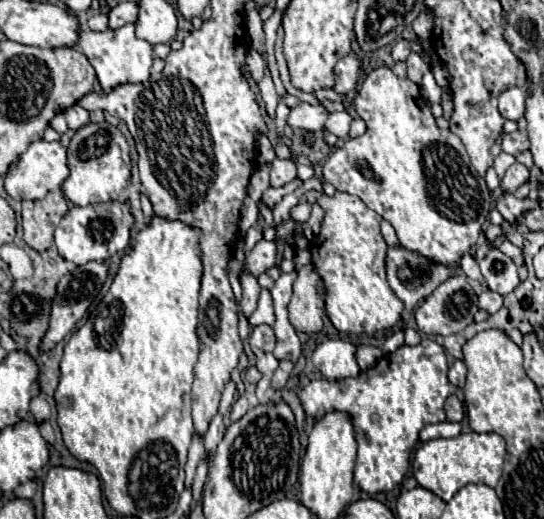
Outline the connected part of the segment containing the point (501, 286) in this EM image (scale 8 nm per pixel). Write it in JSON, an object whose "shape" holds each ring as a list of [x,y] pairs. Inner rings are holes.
{"shape":[[[492,248],[488,252],[488,256],[484,260],[480,260],[478,264],[480,264],[482,276],[492,292],[506,296],[520,284],[514,262],[508,256],[504,256],[498,248]]]}

